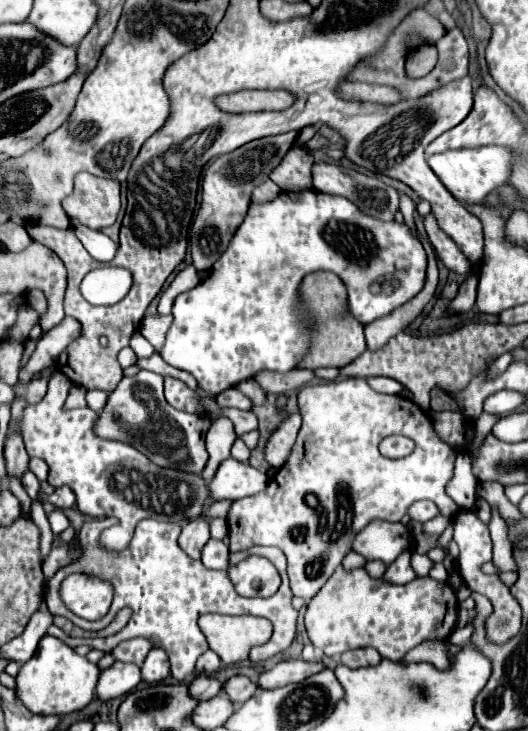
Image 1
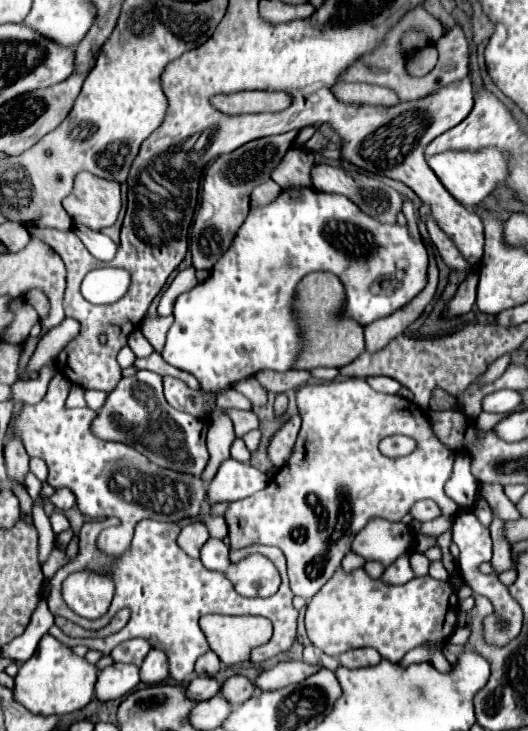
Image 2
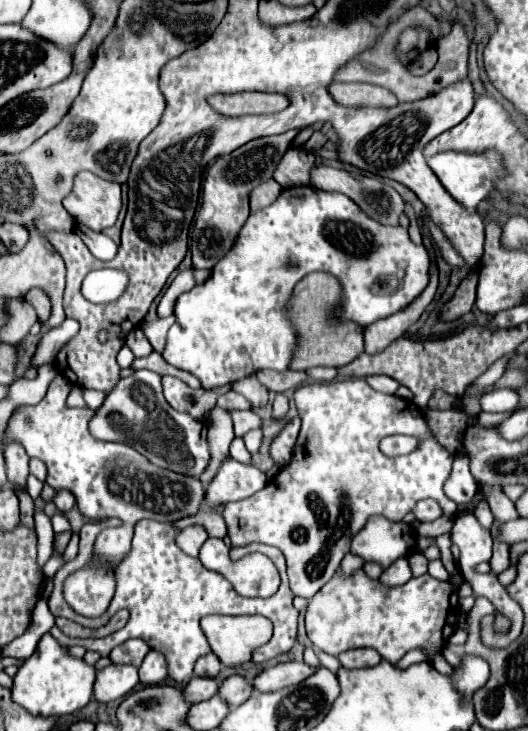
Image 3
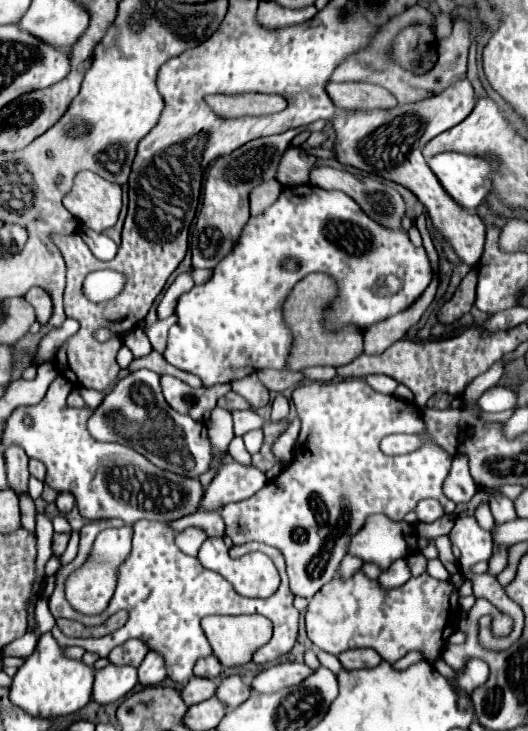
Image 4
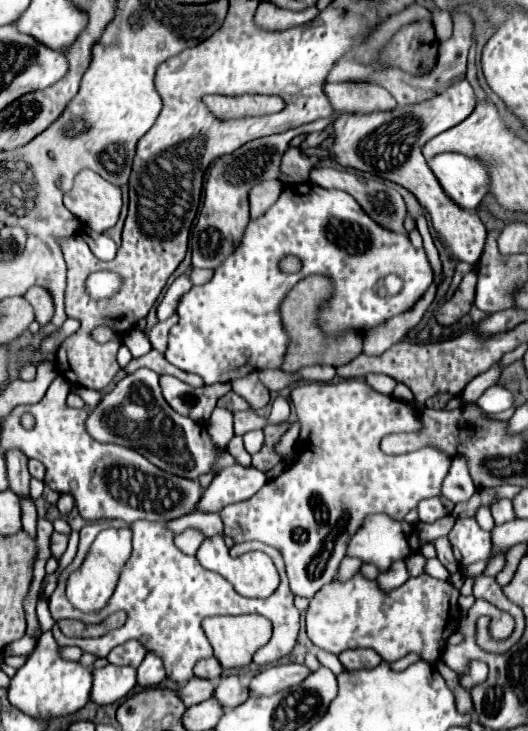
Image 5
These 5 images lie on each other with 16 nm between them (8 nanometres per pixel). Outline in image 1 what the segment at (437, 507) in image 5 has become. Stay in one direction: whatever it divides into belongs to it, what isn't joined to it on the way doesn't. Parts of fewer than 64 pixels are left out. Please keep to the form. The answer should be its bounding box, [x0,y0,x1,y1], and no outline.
[406,500,438,522]

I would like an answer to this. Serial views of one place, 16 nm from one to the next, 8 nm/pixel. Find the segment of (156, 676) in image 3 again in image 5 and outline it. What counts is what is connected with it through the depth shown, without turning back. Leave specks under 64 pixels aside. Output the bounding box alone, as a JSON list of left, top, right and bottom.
[138,652,166,688]

